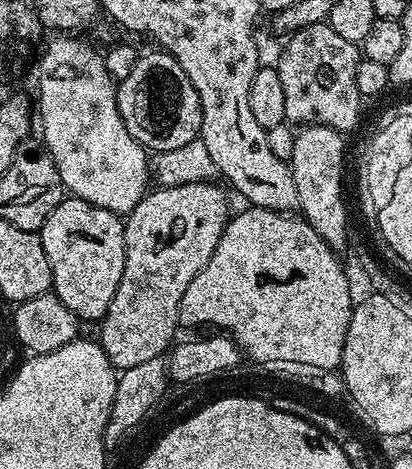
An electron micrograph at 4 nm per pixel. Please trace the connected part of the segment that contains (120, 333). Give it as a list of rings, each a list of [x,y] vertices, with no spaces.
[[[202,180],[172,188],[156,187],[148,191],[141,202],[137,202],[132,212],[126,213],[123,225],[127,247],[125,270],[121,274],[117,294],[113,294],[113,302],[109,302],[109,310],[98,325],[100,328],[99,336],[97,335],[98,343],[103,345],[112,368],[122,370],[141,362],[149,362],[149,358],[163,356],[172,347],[176,339],[175,331],[180,331],[181,328],[179,307],[185,289],[205,266],[205,262],[213,258],[213,250],[217,250],[217,242],[229,219],[227,204],[213,185],[214,183]]]

